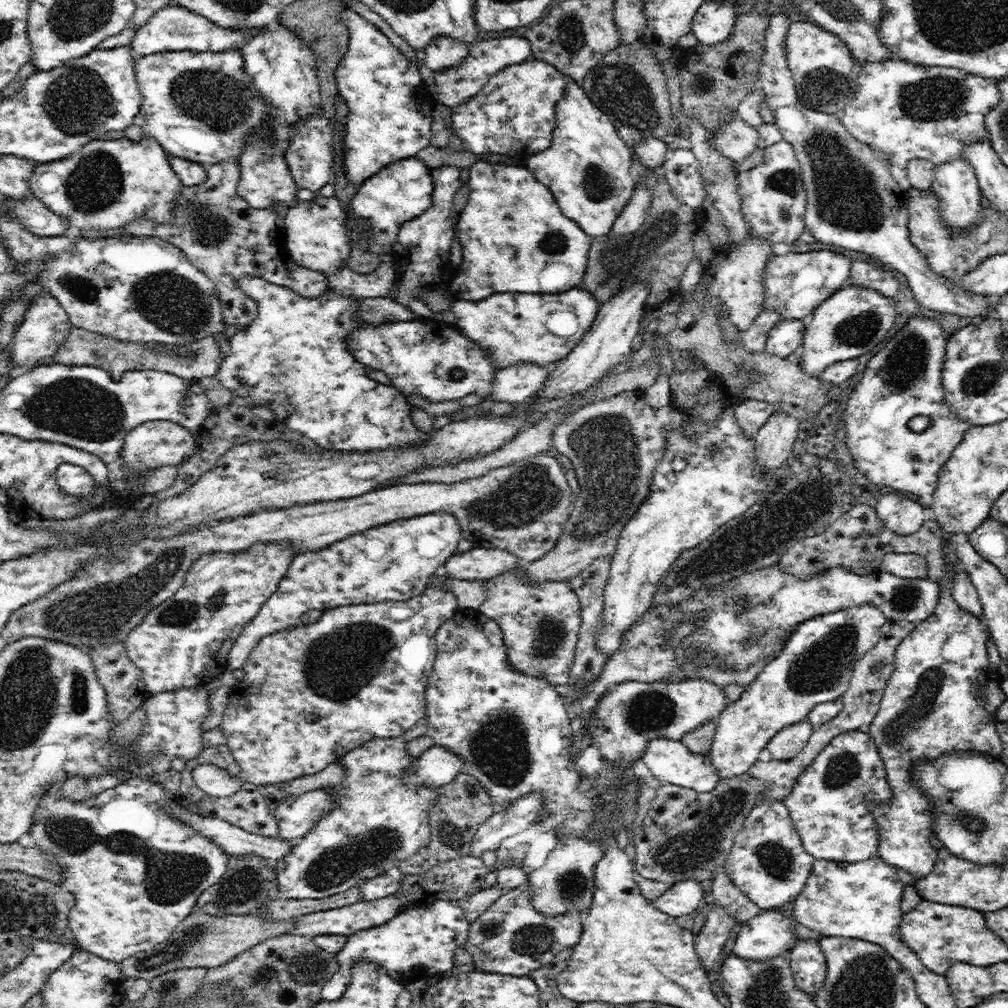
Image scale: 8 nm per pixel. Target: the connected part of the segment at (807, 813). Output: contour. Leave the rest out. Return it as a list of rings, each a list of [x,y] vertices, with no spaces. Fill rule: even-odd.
[[[867,729],[852,730],[836,735],[816,755],[810,766],[798,776],[792,792],[784,798],[791,821],[801,838],[804,851],[815,859],[838,863],[856,863],[878,855],[878,825],[870,807],[890,802],[892,789],[886,779],[886,767]]]

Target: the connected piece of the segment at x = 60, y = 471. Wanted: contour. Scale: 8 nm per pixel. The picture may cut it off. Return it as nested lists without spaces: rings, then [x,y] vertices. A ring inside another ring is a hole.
[[[60,464],[55,472],[55,477],[64,492],[71,496],[77,496],[77,498],[88,496],[96,490],[94,477],[84,467],[76,464]]]

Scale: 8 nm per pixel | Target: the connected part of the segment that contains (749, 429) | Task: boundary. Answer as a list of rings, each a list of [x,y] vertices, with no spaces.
[[[745,399],[735,407],[736,420],[744,437],[754,440],[762,425],[776,411],[766,401]]]

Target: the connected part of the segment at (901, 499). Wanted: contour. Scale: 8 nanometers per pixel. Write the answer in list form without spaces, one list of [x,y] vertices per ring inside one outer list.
[[[887,493],[879,496],[874,508],[877,518],[888,532],[909,535],[916,532],[925,521],[924,507],[904,493]]]

